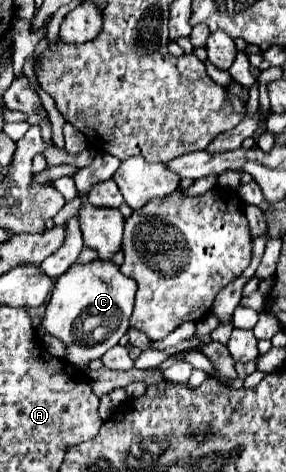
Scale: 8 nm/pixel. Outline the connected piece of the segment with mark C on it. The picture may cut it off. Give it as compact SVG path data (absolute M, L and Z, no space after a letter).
M95 259L95 261L85 263L85 265L73 265L71 269L67 269L67 273L63 273L57 279L57 283L53 287L53 293L51 293L51 299L47 303L47 311L45 311L45 319L43 319L41 327L65 345L65 353L67 353L65 359L71 365L75 365L77 369L87 371L91 361L101 359L127 333L129 317L131 317L131 311L133 311L135 291L137 291L135 281L125 277L119 271L119 267L111 261Z

